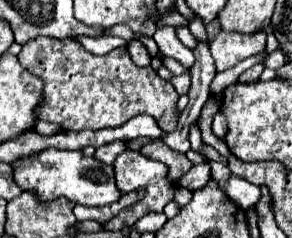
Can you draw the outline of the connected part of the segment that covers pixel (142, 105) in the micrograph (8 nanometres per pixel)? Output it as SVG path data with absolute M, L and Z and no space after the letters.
M34 38L22 46L20 64L44 80L44 102L36 108L38 120L54 122L62 130L100 130L122 126L138 114L152 116L164 132L176 130L178 92L172 82L162 80L154 68L138 68L126 48L116 48L106 56L94 56L74 38Z

